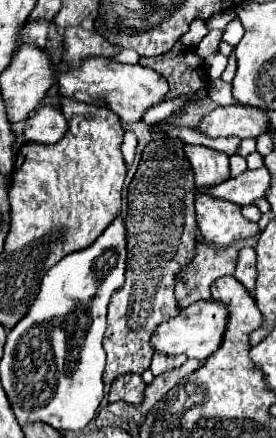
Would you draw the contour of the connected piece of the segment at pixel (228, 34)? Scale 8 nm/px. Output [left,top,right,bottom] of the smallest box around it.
[221,18,243,46]

